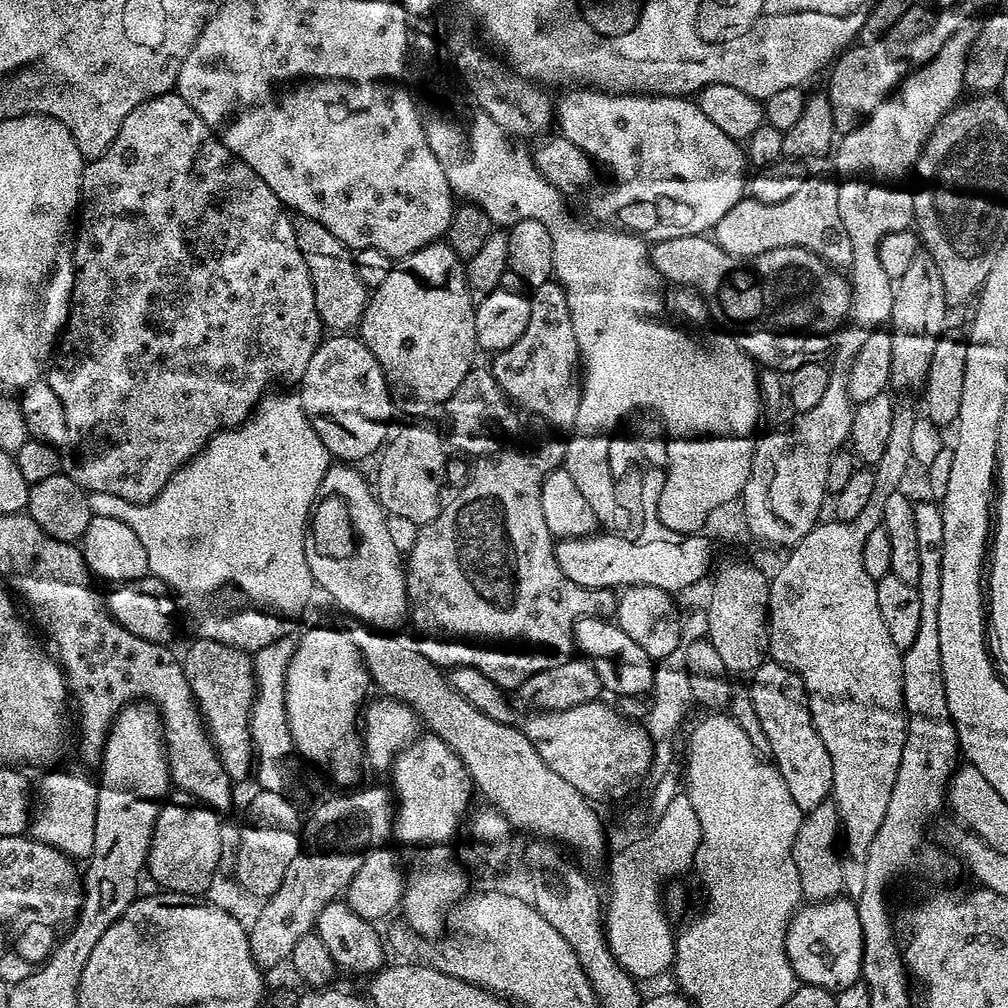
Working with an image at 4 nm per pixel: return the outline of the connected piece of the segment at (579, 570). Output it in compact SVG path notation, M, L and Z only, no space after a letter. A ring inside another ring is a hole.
M593 534L590 536L583 536L582 538L570 538L569 540L562 540L557 543L556 546L556 557L558 558L558 566L562 566L562 574L566 574L566 578L570 578L570 582L578 582L578 586L583 588L610 588L613 590L625 588L632 588L634 586L658 586L658 590L666 590L673 594L683 593L684 589L688 586L694 586L700 584L705 579L708 567L709 572L713 567L714 561L712 562L712 546L713 541L704 534L684 534L679 538L668 538L672 540L644 540L641 544L635 544L632 540L627 540L624 536L600 536L601 534Z

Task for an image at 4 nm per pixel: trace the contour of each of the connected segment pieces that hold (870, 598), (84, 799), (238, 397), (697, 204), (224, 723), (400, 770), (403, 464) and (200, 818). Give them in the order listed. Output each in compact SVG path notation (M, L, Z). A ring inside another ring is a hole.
M903 406L896 407L894 410L894 423L890 425L890 435L886 441L886 450L882 454L882 458L878 458L878 462L874 466L876 477L874 478L874 494L870 494L870 503L863 510L858 510L858 514L853 520L829 518L828 521L825 519L823 522L817 523L816 527L810 530L810 534L806 534L806 538L802 538L802 542L795 544L785 555L788 557L785 558L784 565L777 570L776 577L774 575L771 577L769 586L768 656L775 663L787 668L793 668L802 678L804 689L808 692L808 709L812 715L812 724L818 730L818 734L826 746L826 754L830 754L830 762L834 766L832 796L840 815L842 844L846 852L846 847L848 847L848 852L852 855L852 861L849 859L844 866L844 892L852 898L859 898L862 894L862 888L866 886L866 854L870 850L870 842L874 842L874 834L878 834L878 826L882 826L882 818L886 818L886 806L890 806L890 794L894 790L894 778L898 778L898 766L902 762L902 746L906 742L906 734L908 733L908 718L904 714L902 650L898 646L894 646L894 642L890 639L890 634L886 630L886 622L882 622L882 610L878 610L876 581L870 578L870 574L866 574L866 570L862 566L862 546L866 542L866 534L871 534L874 529L883 525L886 498L890 498L890 494L901 491L902 485L900 483L904 480L904 471L910 466L913 467L912 432L917 418L918 412L915 412L914 409L903 408Z
M58 770L56 772L49 771L40 784L40 800L36 804L33 818L30 822L30 834L33 839L42 841L44 844L52 845L60 852L64 852L69 856L77 859L85 859L90 851L90 843L93 836L92 821L96 817L97 790L99 785L76 772L66 772Z
M173 90L162 94L153 100L147 100L140 104L127 116L114 138L114 142L102 154L102 158L89 160L84 165L82 174L82 186L80 187L80 206L78 212L78 227L74 232L74 247L72 250L72 261L76 264L76 273L74 274L74 286L72 287L72 307L68 309L68 323L65 324L63 333L58 341L58 347L54 352L54 359L49 363L46 369L46 383L54 394L58 394L58 402L62 402L62 410L66 410L66 430L68 431L68 443L66 445L66 474L70 479L85 492L101 492L102 494L115 494L117 498L126 498L126 502L135 504L149 504L154 497L164 489L170 482L170 478L184 464L189 464L195 456L199 455L207 446L212 437L224 431L226 428L237 428L243 424L253 412L256 411L256 405L264 399L271 384L292 384L299 385L302 374L306 374L306 366L310 366L310 358L314 358L314 352L318 350L320 341L325 339L326 329L323 322L318 318L318 306L314 306L314 282L310 282L310 270L306 270L306 258L302 258L302 250L298 250L298 238L296 237L296 226L289 209L285 208L284 203L242 162L231 150L223 144L202 118L190 110L190 102L186 102L180 97L180 93Z
M568 90L563 93L560 101L554 104L554 124L559 135L565 140L569 140L578 150L582 150L585 155L595 162L601 169L609 168L612 171L612 184L608 184L592 201L588 208L592 211L591 219L604 226L619 225L625 232L630 232L634 236L639 236L648 242L665 240L666 238L682 238L683 236L702 236L711 233L715 229L718 218L726 214L740 200L746 196L746 152L737 141L731 140L706 114L702 114L699 103L691 99L679 98L677 96L642 96L639 94L609 94L597 92L595 90Z
M193 639L193 644L182 652L184 673L190 682L192 696L196 699L201 716L216 745L222 766L230 779L240 782L253 775L254 749L250 714L256 697L256 675L252 656L241 648L226 646L226 642Z
M424 734L413 740L394 758L390 775L390 791L394 797L394 840L400 844L444 844L459 828L461 831L462 821L469 811L468 803L474 797L474 785L464 763L446 742L442 742L442 738Z
M408 422L400 433L393 435L379 453L374 491L388 516L410 518L418 526L430 522L440 513L444 475L448 472L449 445L446 436L428 422ZM396 436L396 437L395 437ZM445 444L445 445L444 445Z
M199 802L188 803L190 804L165 803L161 807L154 822L146 865L147 875L152 875L153 882L161 884L165 893L179 894L184 898L207 893L211 879L214 878L222 841L219 836L221 817Z

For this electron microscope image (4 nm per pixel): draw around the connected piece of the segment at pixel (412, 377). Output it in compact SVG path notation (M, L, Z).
M437 242L428 244L425 248L419 248L417 252L412 252L406 257L407 263L412 263L412 268L400 268L400 266L393 267L390 274L386 274L386 278L382 281L382 286L371 289L368 297L368 305L362 314L360 323L358 325L358 339L364 343L370 350L370 354L374 354L374 358L378 358L378 366L382 366L384 377L388 383L388 393L392 396L392 403L397 413L405 412L408 418L424 418L427 412L432 412L439 409L451 398L454 390L469 370L474 366L475 354L478 354L476 347L477 335L474 329L474 314L475 303L468 288L467 271L463 261L459 259L456 253L452 250L452 245L447 242Z

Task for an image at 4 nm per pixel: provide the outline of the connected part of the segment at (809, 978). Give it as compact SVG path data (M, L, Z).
M837 898L801 907L788 927L787 950L797 977L805 984L839 990L859 981L864 938L857 905L851 899Z

